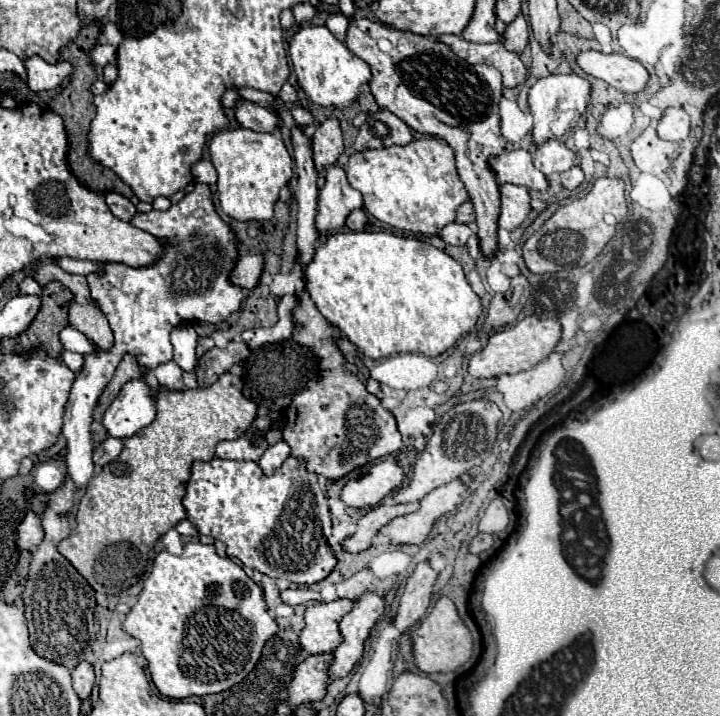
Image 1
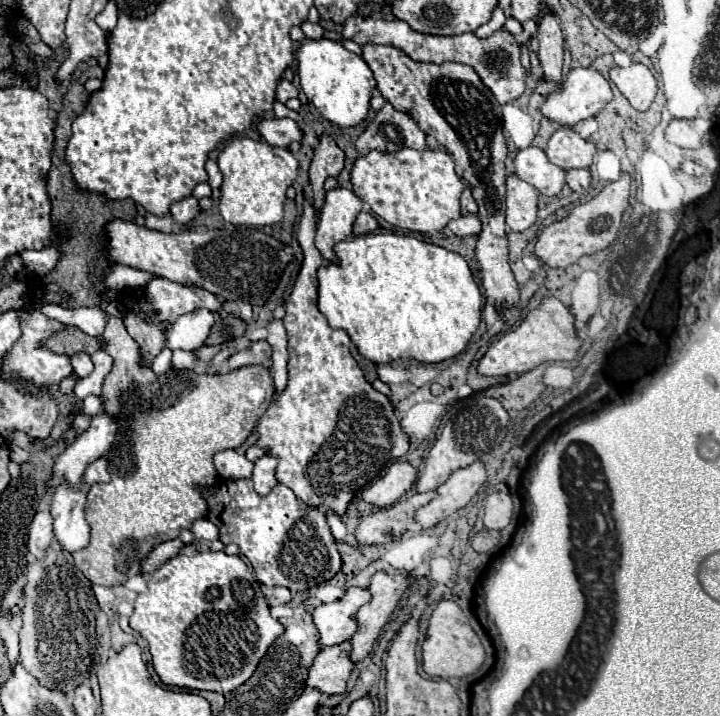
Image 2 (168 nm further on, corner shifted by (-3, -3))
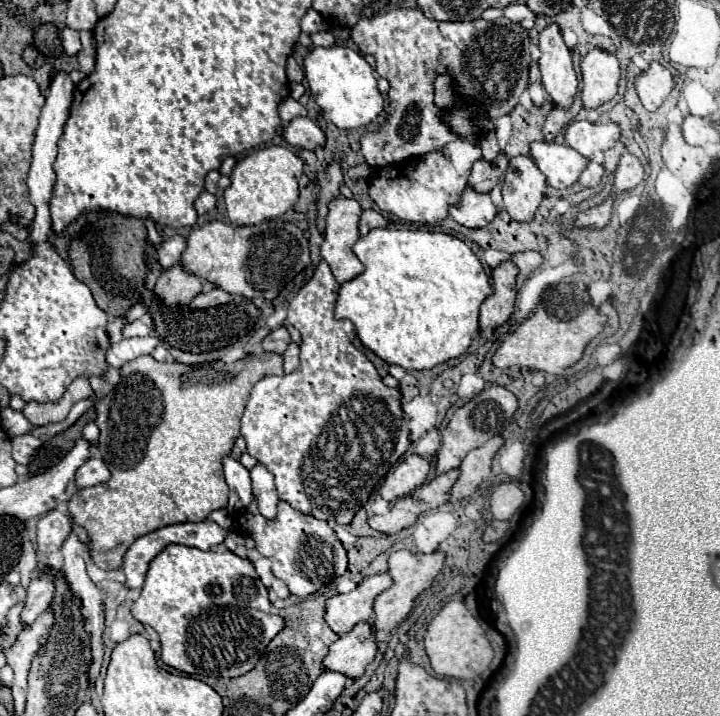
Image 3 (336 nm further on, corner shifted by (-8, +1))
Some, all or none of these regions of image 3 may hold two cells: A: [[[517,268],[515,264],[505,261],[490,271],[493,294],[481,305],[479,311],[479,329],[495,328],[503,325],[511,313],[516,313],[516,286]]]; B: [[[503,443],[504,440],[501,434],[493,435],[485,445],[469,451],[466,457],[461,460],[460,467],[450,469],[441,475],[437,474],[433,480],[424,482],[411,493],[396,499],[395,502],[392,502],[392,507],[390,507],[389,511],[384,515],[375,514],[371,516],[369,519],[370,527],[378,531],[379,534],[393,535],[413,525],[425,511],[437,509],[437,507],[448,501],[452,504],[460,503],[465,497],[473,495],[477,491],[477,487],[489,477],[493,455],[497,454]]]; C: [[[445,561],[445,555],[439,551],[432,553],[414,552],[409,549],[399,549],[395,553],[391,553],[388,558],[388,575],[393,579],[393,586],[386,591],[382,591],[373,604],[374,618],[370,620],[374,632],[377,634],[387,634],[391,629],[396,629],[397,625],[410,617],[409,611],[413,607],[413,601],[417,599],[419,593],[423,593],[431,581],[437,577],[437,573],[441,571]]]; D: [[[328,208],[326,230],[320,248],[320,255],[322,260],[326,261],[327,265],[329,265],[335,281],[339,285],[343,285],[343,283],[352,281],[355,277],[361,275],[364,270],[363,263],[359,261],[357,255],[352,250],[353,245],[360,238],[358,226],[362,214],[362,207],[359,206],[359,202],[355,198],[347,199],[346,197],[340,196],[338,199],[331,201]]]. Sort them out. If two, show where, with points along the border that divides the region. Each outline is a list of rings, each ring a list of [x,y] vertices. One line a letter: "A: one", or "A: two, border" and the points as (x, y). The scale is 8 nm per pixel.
A: one
B: two, border (458, 468), (459, 474), (450, 488), (450, 500)
C: one
D: one

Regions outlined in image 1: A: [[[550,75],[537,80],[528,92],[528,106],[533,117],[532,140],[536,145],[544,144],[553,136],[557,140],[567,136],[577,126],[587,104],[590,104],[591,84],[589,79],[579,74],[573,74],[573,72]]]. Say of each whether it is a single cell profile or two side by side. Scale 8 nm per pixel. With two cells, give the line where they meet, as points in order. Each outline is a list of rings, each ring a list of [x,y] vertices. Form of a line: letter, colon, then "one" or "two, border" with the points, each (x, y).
A: one

